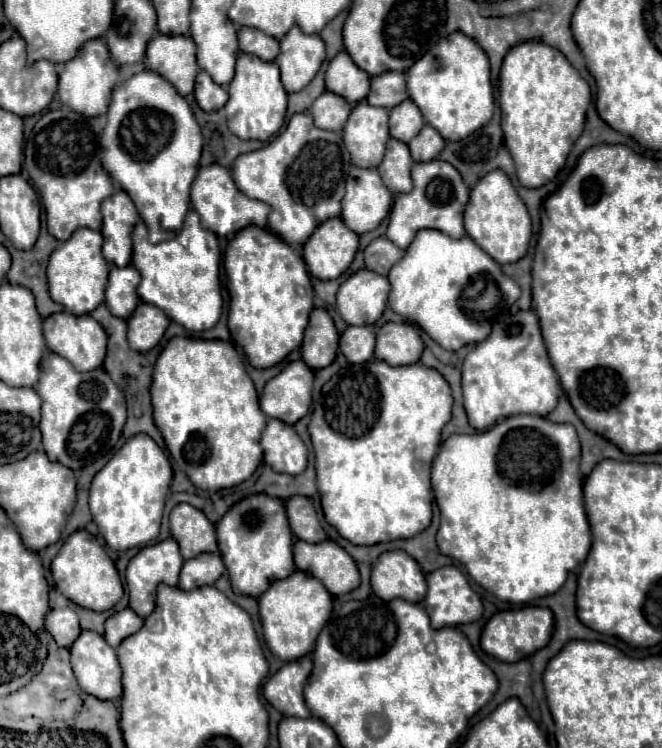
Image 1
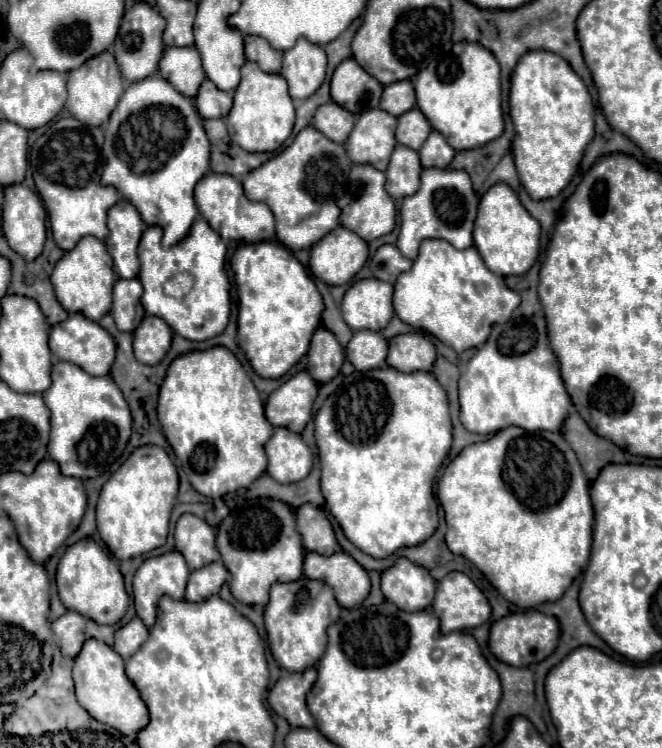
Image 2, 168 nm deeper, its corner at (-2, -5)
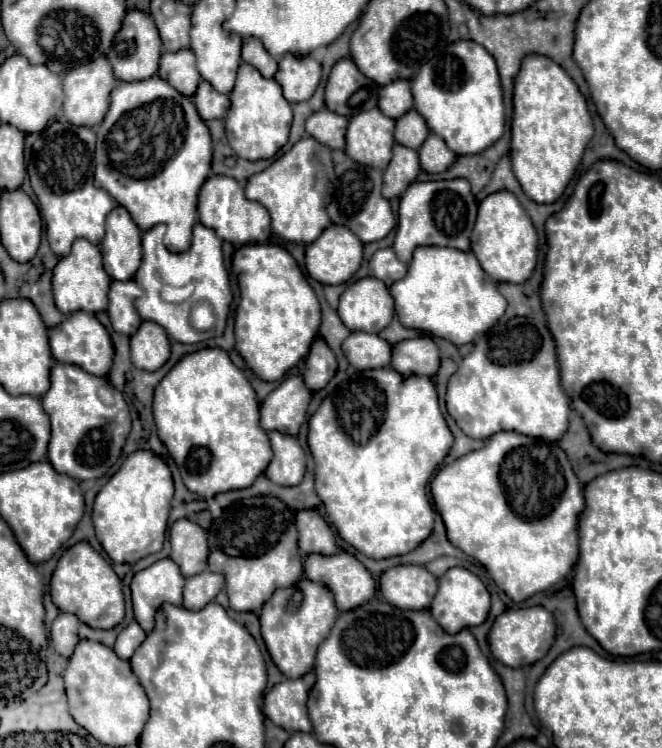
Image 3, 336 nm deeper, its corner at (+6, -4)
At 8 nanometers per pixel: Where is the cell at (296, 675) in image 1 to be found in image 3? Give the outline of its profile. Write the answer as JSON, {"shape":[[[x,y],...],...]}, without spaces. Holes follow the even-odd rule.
{"shape":[[[306,672],[296,680],[274,684],[264,696],[264,716],[288,732],[310,732],[312,724],[306,712],[306,698],[314,680],[314,672]]]}

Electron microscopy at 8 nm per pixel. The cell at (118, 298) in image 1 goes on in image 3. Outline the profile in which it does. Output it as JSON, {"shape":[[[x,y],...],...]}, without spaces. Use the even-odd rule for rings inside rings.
{"shape":[[[134,280],[112,282],[108,292],[108,314],[116,332],[132,336],[140,326],[140,316],[134,308],[134,298],[142,294],[140,286]]]}

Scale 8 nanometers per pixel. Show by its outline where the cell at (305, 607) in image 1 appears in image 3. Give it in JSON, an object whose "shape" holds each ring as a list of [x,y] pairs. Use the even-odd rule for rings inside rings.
{"shape":[[[298,580],[292,588],[280,588],[272,594],[272,598],[262,606],[260,624],[262,624],[262,638],[270,652],[272,662],[286,678],[300,678],[314,666],[314,656],[330,634],[336,622],[336,606],[332,602],[332,592],[326,586],[316,582]]]}

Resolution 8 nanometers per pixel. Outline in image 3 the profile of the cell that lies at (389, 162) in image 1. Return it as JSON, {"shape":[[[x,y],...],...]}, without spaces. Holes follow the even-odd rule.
{"shape":[[[394,144],[392,160],[384,170],[384,186],[382,186],[384,198],[398,198],[408,188],[408,184],[418,176],[418,172],[420,172],[418,152]]]}

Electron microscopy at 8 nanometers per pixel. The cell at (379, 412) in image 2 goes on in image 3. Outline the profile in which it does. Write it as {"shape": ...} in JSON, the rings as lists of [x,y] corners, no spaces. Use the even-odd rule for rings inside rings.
{"shape":[[[392,368],[354,372],[342,388],[322,400],[308,420],[308,446],[314,458],[316,494],[344,542],[368,558],[382,560],[414,550],[434,526],[426,484],[452,446],[452,434],[438,406],[436,386],[428,376],[402,376]]]}

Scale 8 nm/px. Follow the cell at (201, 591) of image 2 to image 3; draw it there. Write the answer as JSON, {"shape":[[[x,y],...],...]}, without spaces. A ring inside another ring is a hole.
{"shape":[[[206,570],[204,574],[196,574],[188,578],[184,584],[184,604],[182,606],[188,610],[200,610],[216,598],[222,586],[224,586],[224,576],[218,572]]]}

